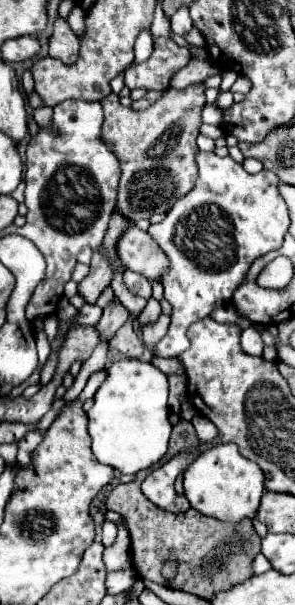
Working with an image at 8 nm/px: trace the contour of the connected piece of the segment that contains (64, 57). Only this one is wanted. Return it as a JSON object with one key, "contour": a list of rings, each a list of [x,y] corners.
{"contour":[[[58,18],[54,24],[54,34],[50,38],[48,54],[60,62],[74,64],[78,60],[78,50],[80,50],[80,40],[72,34],[68,22]]]}

